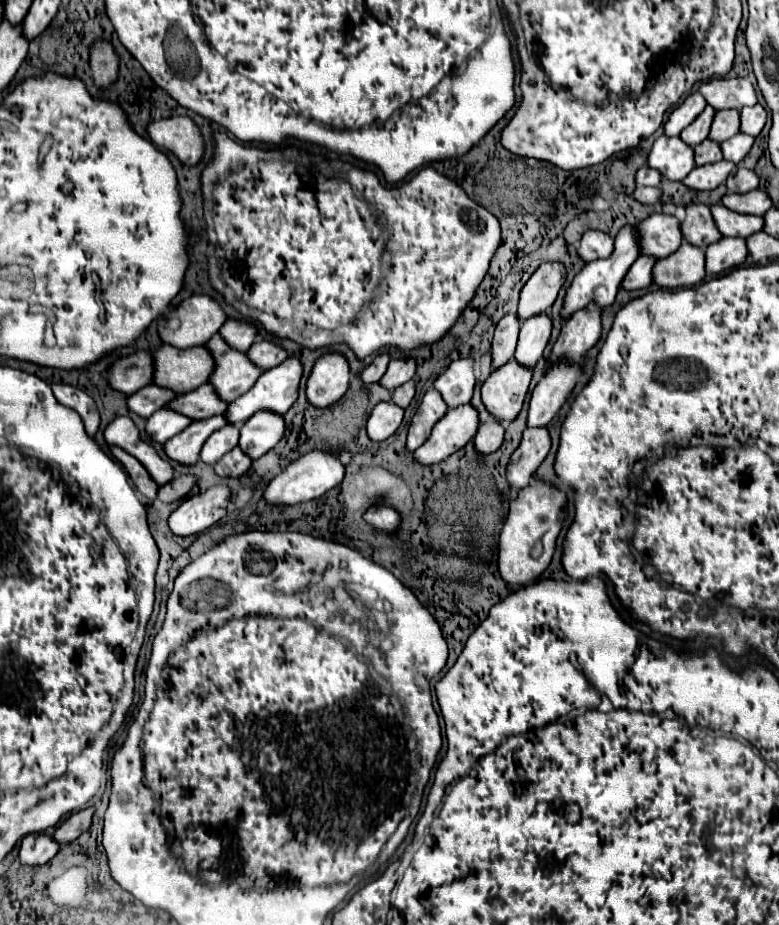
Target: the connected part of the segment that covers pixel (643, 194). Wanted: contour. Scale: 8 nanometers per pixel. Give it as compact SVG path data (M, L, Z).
M635 188L633 198L639 200L641 204L657 204L661 198L661 190L659 188Z

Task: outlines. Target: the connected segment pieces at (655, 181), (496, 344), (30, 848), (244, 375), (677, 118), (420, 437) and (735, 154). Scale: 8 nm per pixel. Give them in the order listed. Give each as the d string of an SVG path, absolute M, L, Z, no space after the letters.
M643 166L643 168L639 168L635 180L637 180L637 186L659 186L661 184L661 174L651 170L649 166Z
M515 312L505 314L497 328L495 328L495 338L491 342L491 368L497 370L503 364L513 360L513 352L515 352L515 344L517 344L517 336L519 336L519 320L515 316Z
M31 834L21 840L19 862L27 866L47 864L59 850L59 844L47 834Z
M219 334L211 336L211 340L203 346L211 352L211 356L215 356L215 372L211 374L209 384L227 404L245 394L263 374L263 370L251 364L243 352L229 348Z
M699 92L689 94L667 118L665 122L665 136L679 136L683 128L687 128L703 110L707 102Z
M427 390L423 396L423 402L419 406L419 410L415 412L411 426L409 426L409 434L407 434L407 450L413 452L417 450L431 434L431 428L435 426L437 420L441 420L447 412L447 404L443 402L443 398L439 396L437 390Z
M737 134L733 136L731 140L723 142L721 144L721 152L723 152L723 160L731 160L733 164L739 164L751 150L755 138L753 136L747 136L747 134Z

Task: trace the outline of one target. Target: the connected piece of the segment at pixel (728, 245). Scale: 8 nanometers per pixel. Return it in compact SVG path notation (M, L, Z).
M721 238L717 244L707 246L705 250L705 270L707 274L721 274L731 270L747 260L745 240L739 238Z

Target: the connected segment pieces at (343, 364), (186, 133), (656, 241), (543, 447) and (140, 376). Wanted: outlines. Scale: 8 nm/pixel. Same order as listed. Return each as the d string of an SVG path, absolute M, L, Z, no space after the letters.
M341 354L321 356L305 384L307 402L315 408L335 404L349 386L349 364Z
M173 116L147 126L151 142L179 158L183 164L197 164L203 156L203 136L189 116Z
M651 214L647 220L639 222L635 230L639 236L639 252L643 256L665 258L683 242L679 220L669 214Z
M527 428L523 432L521 444L511 454L511 460L507 464L507 482L513 498L531 482L531 476L547 456L549 448L551 440L547 428Z
M145 350L121 356L109 368L109 386L121 394L133 394L143 386L153 384L153 358Z

